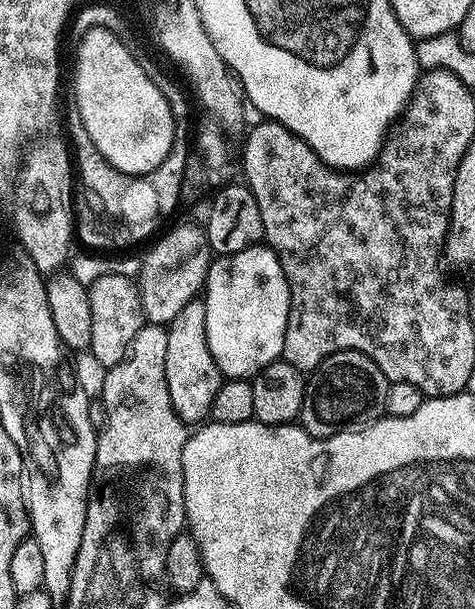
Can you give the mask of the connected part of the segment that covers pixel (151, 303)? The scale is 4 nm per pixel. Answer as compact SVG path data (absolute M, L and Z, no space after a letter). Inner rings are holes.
M188 223L167 231L156 240L158 243L143 255L141 272L135 276L146 320L162 325L168 325L172 319L179 317L179 309L183 309L183 305L202 294L211 262L209 240L205 238L204 230Z

